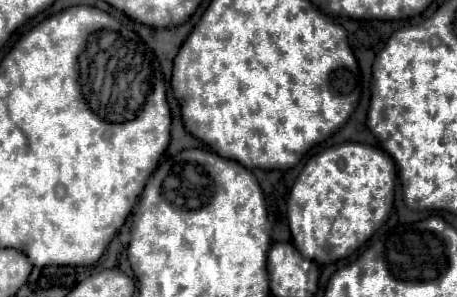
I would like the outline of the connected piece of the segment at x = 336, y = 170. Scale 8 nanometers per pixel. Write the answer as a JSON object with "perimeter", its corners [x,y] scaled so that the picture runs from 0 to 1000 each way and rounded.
{"perimeter":[[[751,481],[681,529],[650,596],[628,737],[646,832],[698,892],[781,845],[842,744],[860,697],[869,569],[851,515],[794,481]]]}

